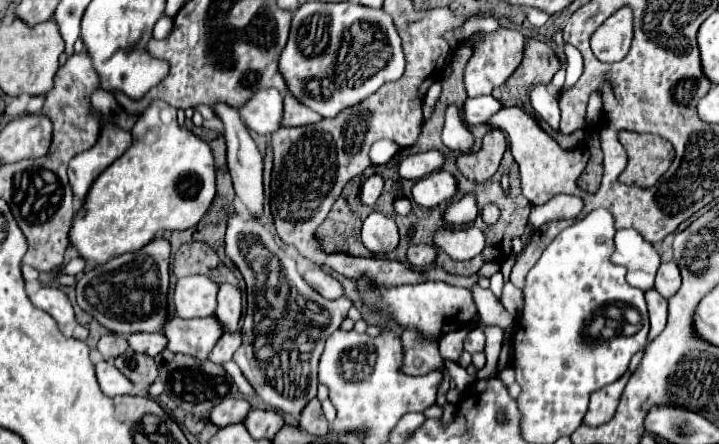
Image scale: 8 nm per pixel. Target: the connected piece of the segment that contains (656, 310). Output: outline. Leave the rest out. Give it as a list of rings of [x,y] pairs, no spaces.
[[[648,290],[646,304],[648,304],[648,316],[650,316],[648,340],[654,340],[666,326],[666,300],[660,294],[656,294],[656,290]]]

